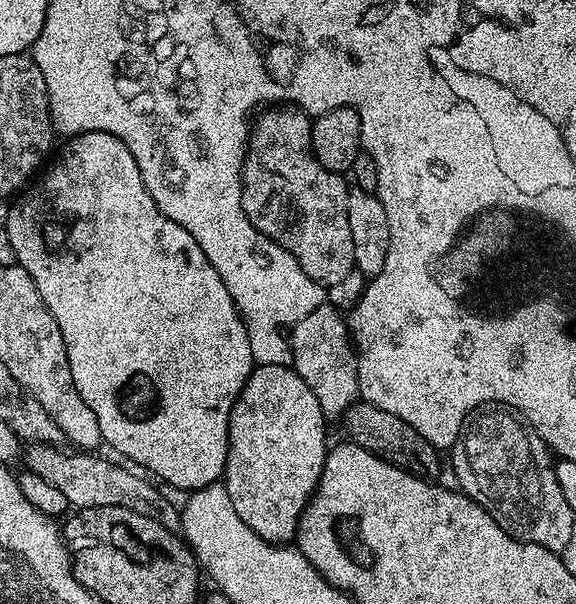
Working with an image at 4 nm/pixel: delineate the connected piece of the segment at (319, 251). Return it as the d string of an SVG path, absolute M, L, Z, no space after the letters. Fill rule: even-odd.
M276 103L265 108L251 122L248 154L244 156L242 171L242 207L250 223L258 227L262 235L278 243L278 247L290 251L290 255L298 259L298 267L302 267L302 271L306 271L310 279L329 287L341 282L352 269L357 268L354 263L354 239L350 239L348 218L350 185L341 174L324 169L322 163L318 163L318 159L312 154L312 123L313 118L309 114L287 103Z

